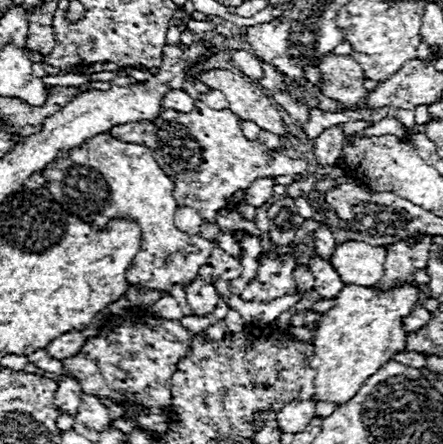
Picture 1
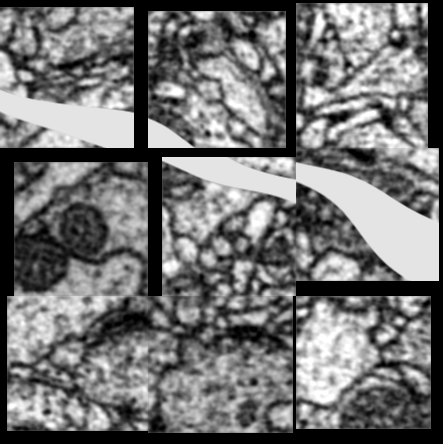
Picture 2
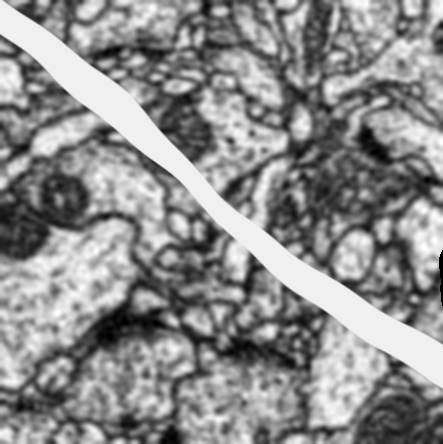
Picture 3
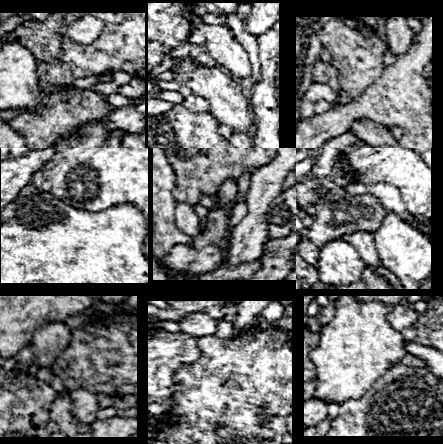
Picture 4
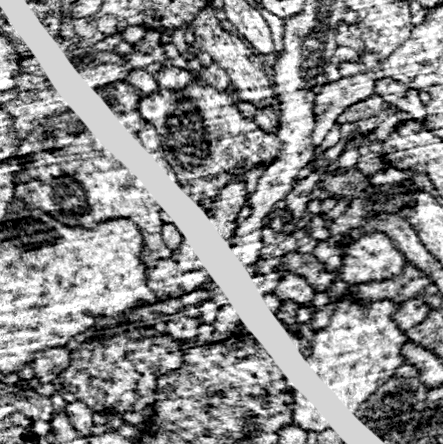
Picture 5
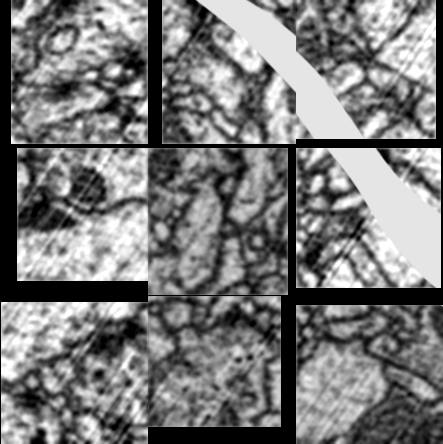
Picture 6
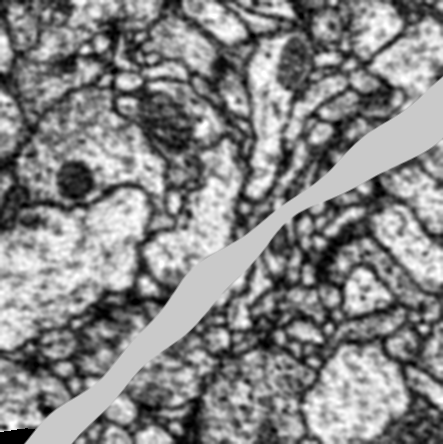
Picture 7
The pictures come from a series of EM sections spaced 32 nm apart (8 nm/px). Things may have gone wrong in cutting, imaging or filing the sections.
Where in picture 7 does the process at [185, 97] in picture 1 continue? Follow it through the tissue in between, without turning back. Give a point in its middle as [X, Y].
[124, 83]

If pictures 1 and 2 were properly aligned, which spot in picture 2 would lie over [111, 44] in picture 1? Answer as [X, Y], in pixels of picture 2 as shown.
[99, 39]

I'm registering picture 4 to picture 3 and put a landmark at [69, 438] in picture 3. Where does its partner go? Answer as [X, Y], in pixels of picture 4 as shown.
[63, 407]

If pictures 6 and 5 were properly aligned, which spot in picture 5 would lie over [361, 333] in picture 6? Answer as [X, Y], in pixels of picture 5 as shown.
[388, 298]

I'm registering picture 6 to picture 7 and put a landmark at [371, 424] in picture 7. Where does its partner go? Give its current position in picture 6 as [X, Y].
[348, 416]

